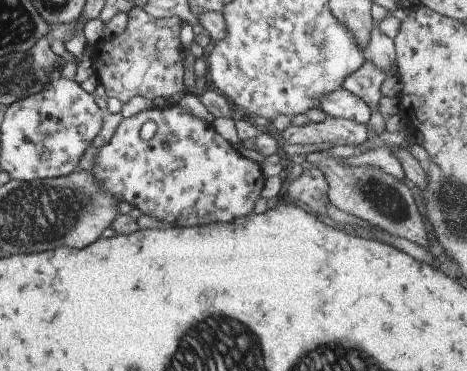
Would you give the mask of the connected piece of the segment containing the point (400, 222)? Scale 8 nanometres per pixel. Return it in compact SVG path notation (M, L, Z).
M322 151L308 153L306 158L305 161L312 162L316 169L320 169L324 173L327 180L327 198L336 208L353 214L360 223L364 222L365 224L377 226L391 235L401 236L406 240L410 240L410 242L424 245L428 249L427 232L424 229L424 222L420 218L416 200L410 191L411 184L400 173L393 176L376 165L353 166L344 164L340 157L329 156Z

